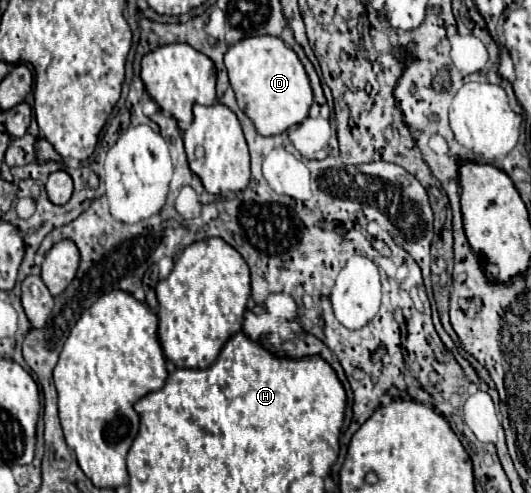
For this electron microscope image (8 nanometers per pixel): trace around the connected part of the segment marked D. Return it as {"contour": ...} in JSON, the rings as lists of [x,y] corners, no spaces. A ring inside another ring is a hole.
{"contour":[[[257,35],[241,39],[227,49],[225,67],[239,109],[253,121],[259,135],[279,135],[307,117],[309,107],[313,105],[309,77],[295,51],[287,47],[279,37]]]}

